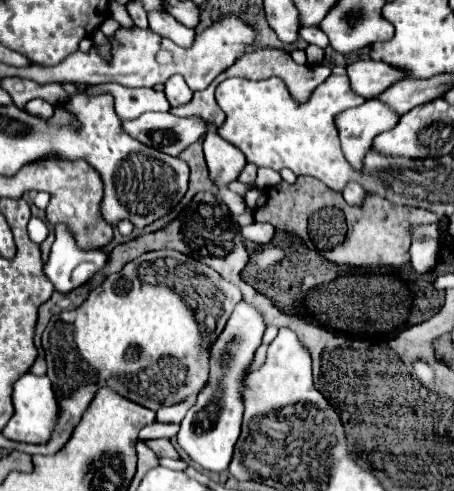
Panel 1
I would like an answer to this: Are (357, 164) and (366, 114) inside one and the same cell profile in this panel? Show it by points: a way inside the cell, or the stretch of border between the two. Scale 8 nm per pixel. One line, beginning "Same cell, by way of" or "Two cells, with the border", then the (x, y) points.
Same cell, by way of (356, 163), (366, 141)

